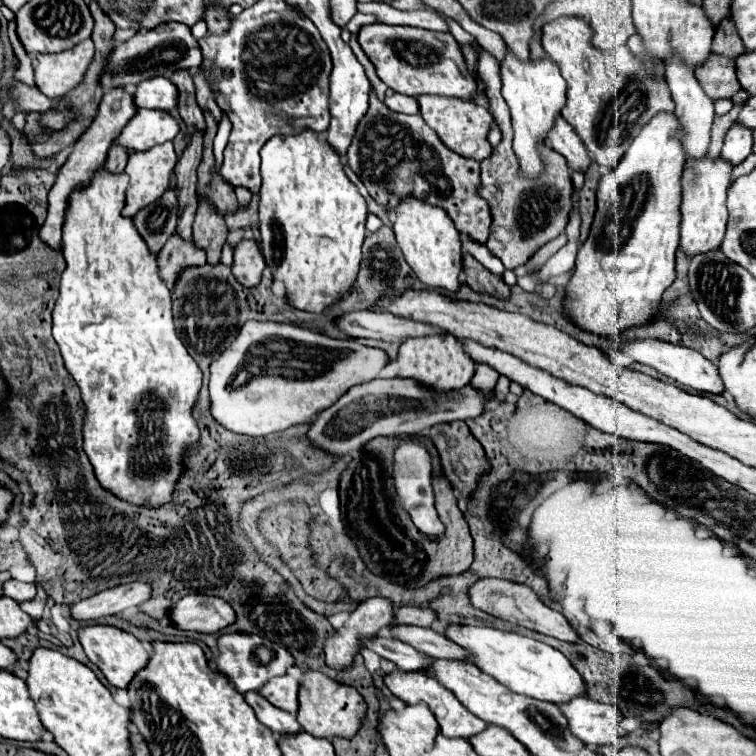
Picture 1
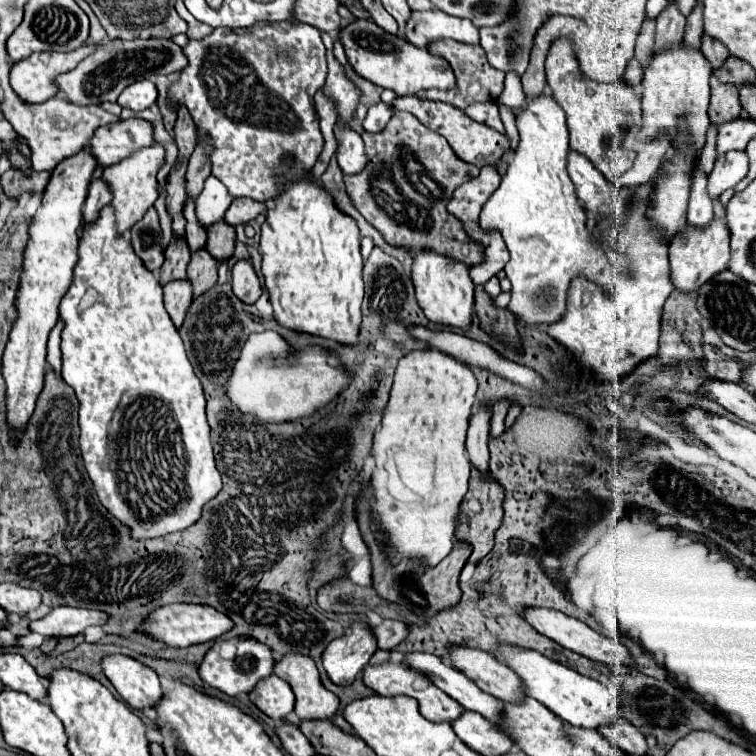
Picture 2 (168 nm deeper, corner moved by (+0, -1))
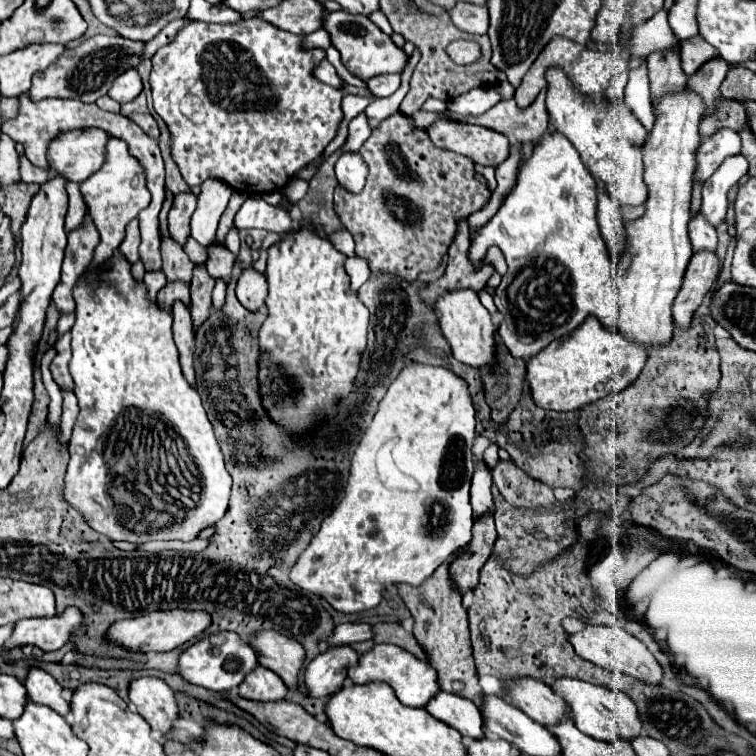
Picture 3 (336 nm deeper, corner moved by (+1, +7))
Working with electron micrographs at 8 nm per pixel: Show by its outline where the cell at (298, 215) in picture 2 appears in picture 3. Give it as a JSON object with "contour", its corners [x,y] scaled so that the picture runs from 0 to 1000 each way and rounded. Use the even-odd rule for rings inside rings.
{"contour":[[[393,303],[382,311],[374,311],[374,319],[361,324],[356,329],[356,343],[353,343],[353,358],[351,358],[351,366],[353,366],[353,374],[356,374],[356,390],[353,390],[353,409],[356,409],[356,417],[351,422],[351,427],[345,430],[343,435],[343,493],[340,493],[340,501],[343,501],[343,522],[345,522],[345,536],[348,541],[353,541],[356,552],[361,552],[366,557],[366,562],[377,562],[377,567],[382,567],[382,573],[398,573],[398,567],[411,567],[414,573],[414,562],[419,562],[419,552],[440,552],[440,541],[443,533],[451,528],[456,528],[462,520],[464,520],[464,512],[467,512],[467,504],[475,493],[475,480],[478,480],[478,472],[485,462],[485,427],[488,427],[488,411],[483,409],[483,403],[475,398],[472,388],[464,385],[462,380],[462,364],[456,361],[454,356],[454,348],[456,348],[456,337],[451,337],[433,313],[419,313],[414,306],[409,303]]]}

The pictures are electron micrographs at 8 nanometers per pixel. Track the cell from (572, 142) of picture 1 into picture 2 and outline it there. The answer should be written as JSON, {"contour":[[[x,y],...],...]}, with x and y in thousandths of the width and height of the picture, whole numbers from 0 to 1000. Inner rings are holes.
{"contour":[[[757,197],[751,200],[751,216],[749,226],[762,247],[765,263],[772,266],[772,274],[786,279],[786,282],[802,282],[804,279],[804,263],[812,255],[812,250],[804,247],[802,234],[775,213],[775,208],[759,202]]]}

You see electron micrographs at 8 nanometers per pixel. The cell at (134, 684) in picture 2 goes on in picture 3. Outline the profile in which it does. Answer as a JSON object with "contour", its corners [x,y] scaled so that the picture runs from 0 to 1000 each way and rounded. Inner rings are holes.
{"contour":[[[187,896],[187,898],[173,901],[171,927],[181,933],[181,943],[200,959],[200,964],[210,967],[216,972],[229,964],[229,954],[237,948],[237,935],[234,935],[229,914],[221,909],[218,901],[213,901],[208,896]]]}

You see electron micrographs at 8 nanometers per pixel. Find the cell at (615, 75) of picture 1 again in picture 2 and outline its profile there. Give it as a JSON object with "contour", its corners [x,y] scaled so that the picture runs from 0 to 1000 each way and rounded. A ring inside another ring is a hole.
{"contour":[[[738,49],[722,75],[722,107],[735,128],[735,134],[743,139],[746,149],[749,149],[749,163],[751,163],[751,173],[754,173],[754,194],[770,205],[775,205],[783,218],[804,237],[810,239],[815,247],[825,247],[825,245],[844,245],[857,239],[865,226],[870,224],[870,213],[881,205],[881,200],[886,197],[886,184],[884,179],[868,179],[860,187],[847,187],[844,176],[849,171],[849,136],[847,136],[847,126],[841,120],[841,115],[831,112],[825,104],[810,107],[810,110],[788,110],[788,107],[778,107],[772,102],[772,97],[767,94],[762,70],[759,70],[759,57],[751,49]],[[833,200],[841,202],[839,210],[833,210]]]}

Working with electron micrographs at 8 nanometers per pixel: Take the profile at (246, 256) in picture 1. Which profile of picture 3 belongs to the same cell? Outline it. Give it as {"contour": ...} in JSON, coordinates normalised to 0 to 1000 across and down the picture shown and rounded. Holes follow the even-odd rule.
{"contour":[[[335,353],[324,356],[313,372],[313,396],[329,411],[343,411],[351,403],[353,372]]]}

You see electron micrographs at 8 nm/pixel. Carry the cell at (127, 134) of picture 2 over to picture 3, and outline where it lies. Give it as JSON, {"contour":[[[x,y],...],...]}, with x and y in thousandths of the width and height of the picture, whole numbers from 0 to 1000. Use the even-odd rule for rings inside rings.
{"contour":[[[134,171],[86,173],[65,189],[65,221],[73,231],[86,234],[89,239],[110,242],[118,231],[134,224],[142,187],[144,179],[134,176]]]}

